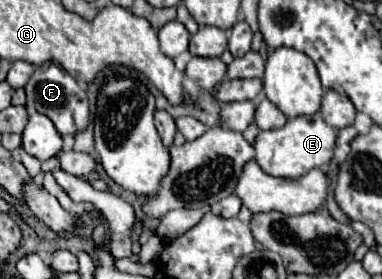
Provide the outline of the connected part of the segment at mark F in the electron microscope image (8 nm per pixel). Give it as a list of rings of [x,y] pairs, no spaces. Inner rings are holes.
[[[43,64],[35,68],[33,76],[25,86],[25,92],[27,92],[27,108],[35,108],[37,112],[45,114],[55,124],[55,130],[61,136],[75,136],[77,132],[83,132],[87,128],[89,124],[87,92],[59,64]]]

